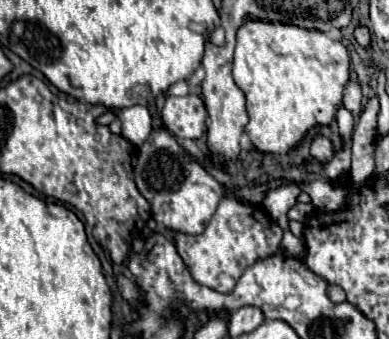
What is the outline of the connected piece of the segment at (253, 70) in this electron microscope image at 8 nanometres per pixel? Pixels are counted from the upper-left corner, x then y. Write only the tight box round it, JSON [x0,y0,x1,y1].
[233,19,351,155]

